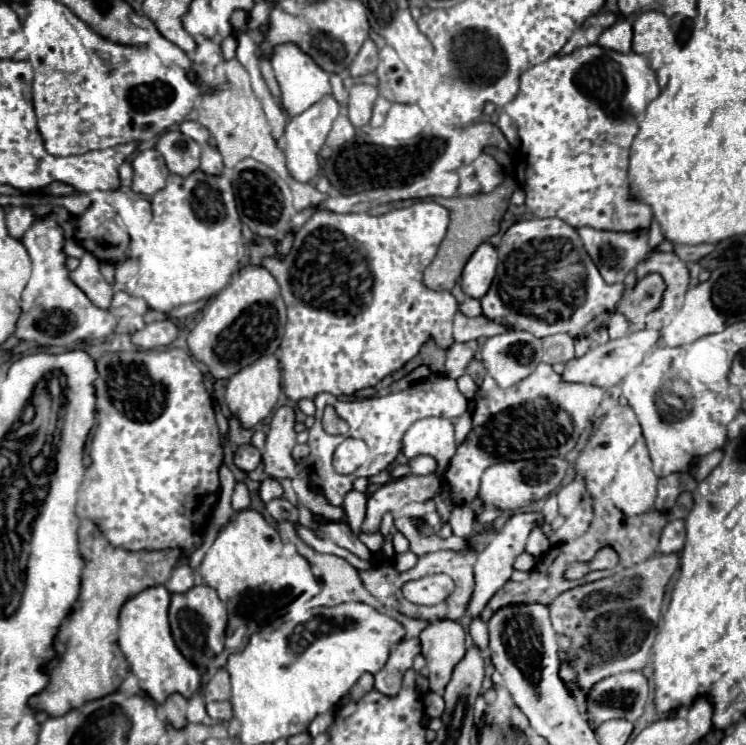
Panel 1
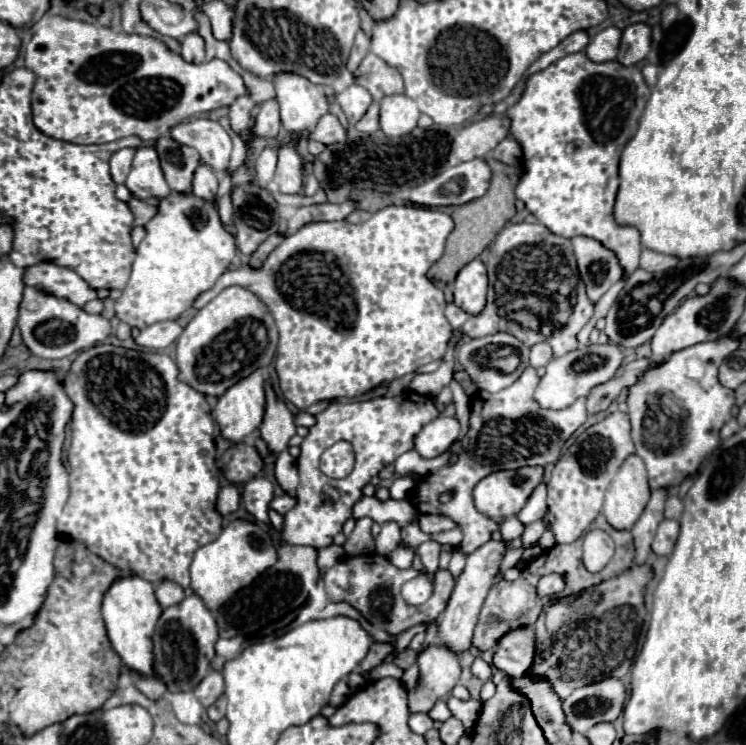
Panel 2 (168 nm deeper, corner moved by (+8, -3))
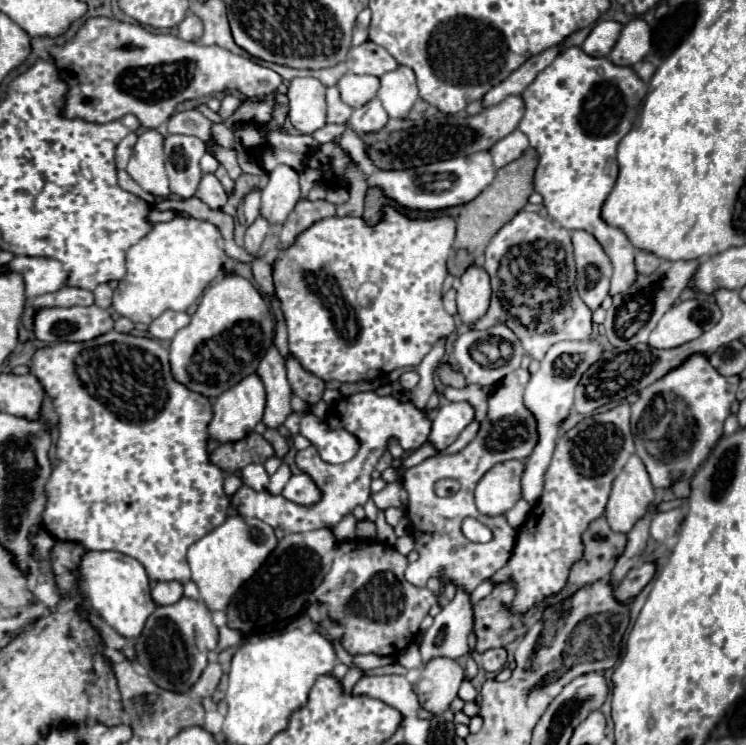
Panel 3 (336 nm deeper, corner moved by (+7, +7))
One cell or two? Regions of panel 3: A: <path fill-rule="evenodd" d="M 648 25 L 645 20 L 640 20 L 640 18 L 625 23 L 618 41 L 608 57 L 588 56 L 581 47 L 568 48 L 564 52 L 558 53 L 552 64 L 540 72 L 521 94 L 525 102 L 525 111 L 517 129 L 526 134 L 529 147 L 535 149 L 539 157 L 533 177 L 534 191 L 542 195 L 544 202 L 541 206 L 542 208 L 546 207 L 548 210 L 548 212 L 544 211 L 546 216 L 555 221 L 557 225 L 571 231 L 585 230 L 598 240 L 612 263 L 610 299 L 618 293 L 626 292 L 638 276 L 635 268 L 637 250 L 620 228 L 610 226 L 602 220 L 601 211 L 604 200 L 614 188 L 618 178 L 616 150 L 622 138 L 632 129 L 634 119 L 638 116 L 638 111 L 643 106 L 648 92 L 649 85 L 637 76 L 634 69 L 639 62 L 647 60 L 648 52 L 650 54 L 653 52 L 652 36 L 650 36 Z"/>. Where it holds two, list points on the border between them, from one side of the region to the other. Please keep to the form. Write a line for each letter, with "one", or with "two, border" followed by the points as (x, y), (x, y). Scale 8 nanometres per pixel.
A: two, border (606, 57), (617, 65), (631, 66), (633, 68)

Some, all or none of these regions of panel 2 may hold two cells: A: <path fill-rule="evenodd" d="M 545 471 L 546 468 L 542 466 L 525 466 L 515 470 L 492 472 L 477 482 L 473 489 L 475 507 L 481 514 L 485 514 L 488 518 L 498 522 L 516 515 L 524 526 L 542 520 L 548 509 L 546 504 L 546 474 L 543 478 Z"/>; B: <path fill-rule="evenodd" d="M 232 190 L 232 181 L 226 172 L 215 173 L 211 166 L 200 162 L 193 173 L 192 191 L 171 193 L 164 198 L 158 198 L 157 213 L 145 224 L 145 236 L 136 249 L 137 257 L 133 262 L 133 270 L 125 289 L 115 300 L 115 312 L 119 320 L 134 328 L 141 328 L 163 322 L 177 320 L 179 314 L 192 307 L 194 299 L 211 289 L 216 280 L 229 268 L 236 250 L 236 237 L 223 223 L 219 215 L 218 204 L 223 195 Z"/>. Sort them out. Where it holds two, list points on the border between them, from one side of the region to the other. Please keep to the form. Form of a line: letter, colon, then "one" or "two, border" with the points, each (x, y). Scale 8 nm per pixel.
A: two, border (545, 482), (540, 483), (529, 494), (517, 514)
B: two, border (219, 174), (217, 189), (213, 198), (205, 199), (191, 193)

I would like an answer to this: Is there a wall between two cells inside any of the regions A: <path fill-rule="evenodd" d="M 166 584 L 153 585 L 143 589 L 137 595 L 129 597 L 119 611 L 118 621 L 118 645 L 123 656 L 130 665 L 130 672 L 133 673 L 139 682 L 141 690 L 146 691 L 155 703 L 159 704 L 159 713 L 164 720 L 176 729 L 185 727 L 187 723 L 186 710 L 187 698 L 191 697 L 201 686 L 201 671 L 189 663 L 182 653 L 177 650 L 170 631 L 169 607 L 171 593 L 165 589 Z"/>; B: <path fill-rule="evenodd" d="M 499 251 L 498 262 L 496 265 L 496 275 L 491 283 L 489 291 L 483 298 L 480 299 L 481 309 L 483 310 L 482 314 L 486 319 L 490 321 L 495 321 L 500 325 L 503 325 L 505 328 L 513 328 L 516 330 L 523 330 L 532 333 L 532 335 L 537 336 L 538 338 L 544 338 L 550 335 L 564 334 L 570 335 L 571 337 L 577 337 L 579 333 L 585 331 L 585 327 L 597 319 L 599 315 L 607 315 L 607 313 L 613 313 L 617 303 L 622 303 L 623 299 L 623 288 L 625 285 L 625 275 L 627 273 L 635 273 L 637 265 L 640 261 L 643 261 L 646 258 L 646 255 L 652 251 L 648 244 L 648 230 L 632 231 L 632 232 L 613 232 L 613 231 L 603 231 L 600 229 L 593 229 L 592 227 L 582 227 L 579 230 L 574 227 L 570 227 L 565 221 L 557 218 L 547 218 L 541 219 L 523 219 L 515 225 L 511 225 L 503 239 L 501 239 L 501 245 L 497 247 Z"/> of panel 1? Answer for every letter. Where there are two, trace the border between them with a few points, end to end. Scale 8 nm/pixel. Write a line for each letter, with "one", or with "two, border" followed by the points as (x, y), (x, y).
A: two, border (186, 698), (178, 692), (173, 692), (160, 706)
B: two, border (578, 230), (584, 249), (600, 276), (609, 284), (624, 283)

